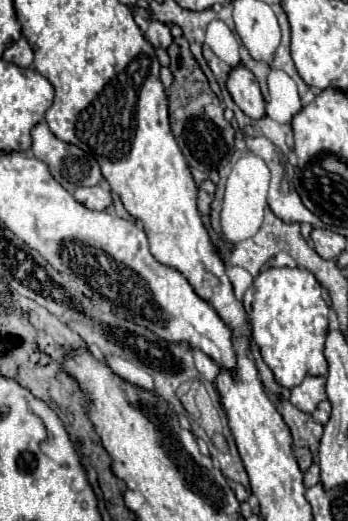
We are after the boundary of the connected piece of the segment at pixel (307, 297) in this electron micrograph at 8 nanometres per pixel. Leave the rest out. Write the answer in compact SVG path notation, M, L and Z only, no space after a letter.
M269 268L261 272L243 296L243 306L251 320L253 340L261 348L265 364L271 368L277 384L293 388L305 376L327 376L323 356L329 334L329 306L321 296L321 284L305 268Z

